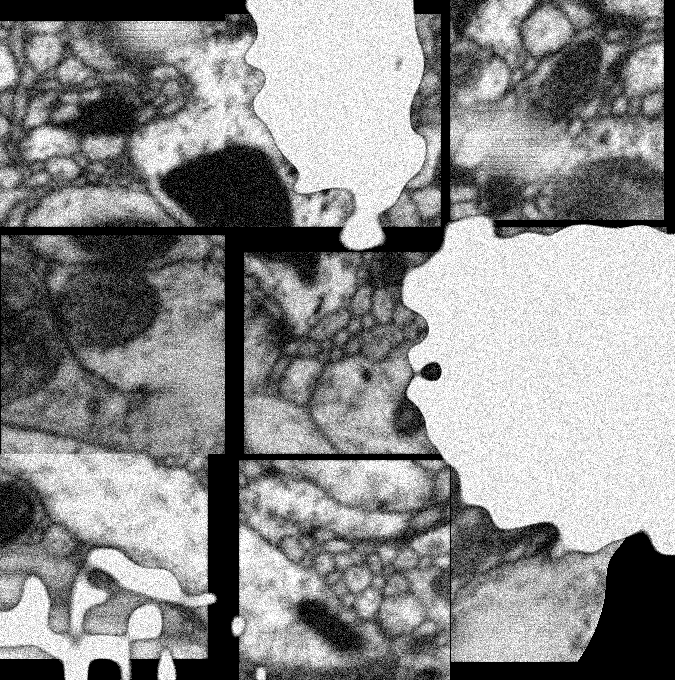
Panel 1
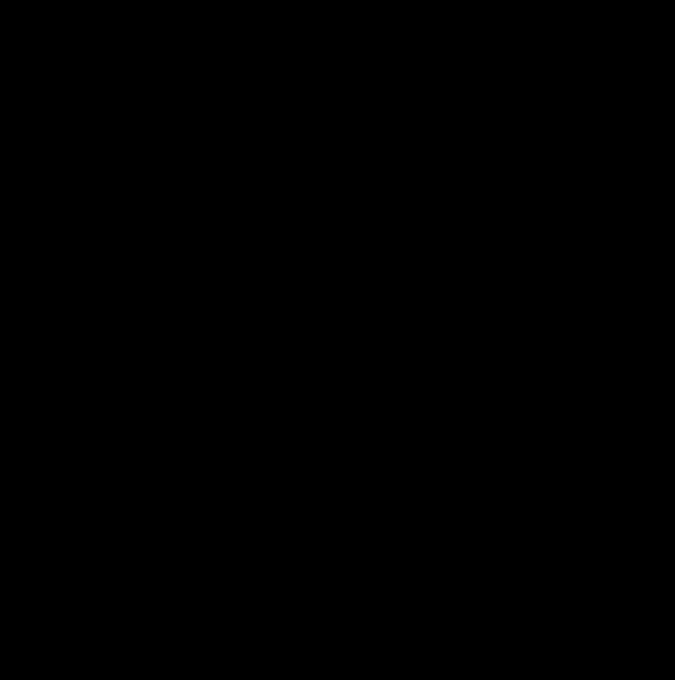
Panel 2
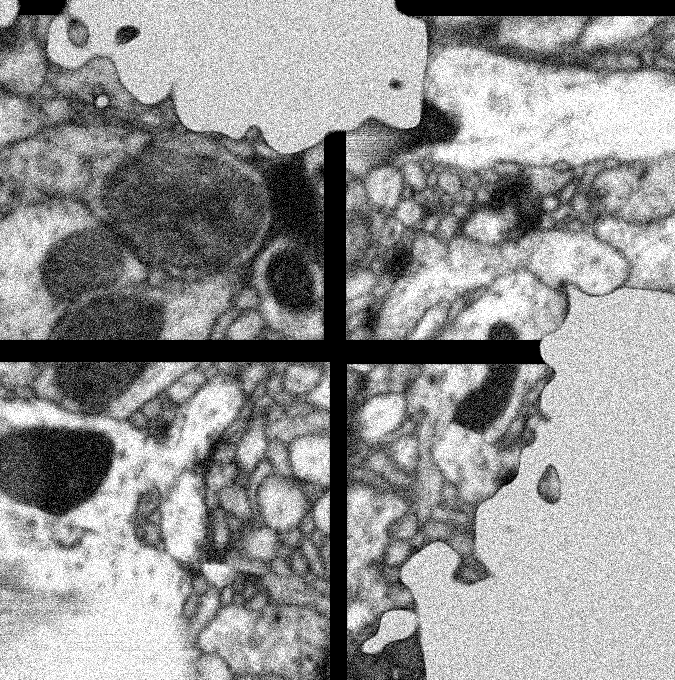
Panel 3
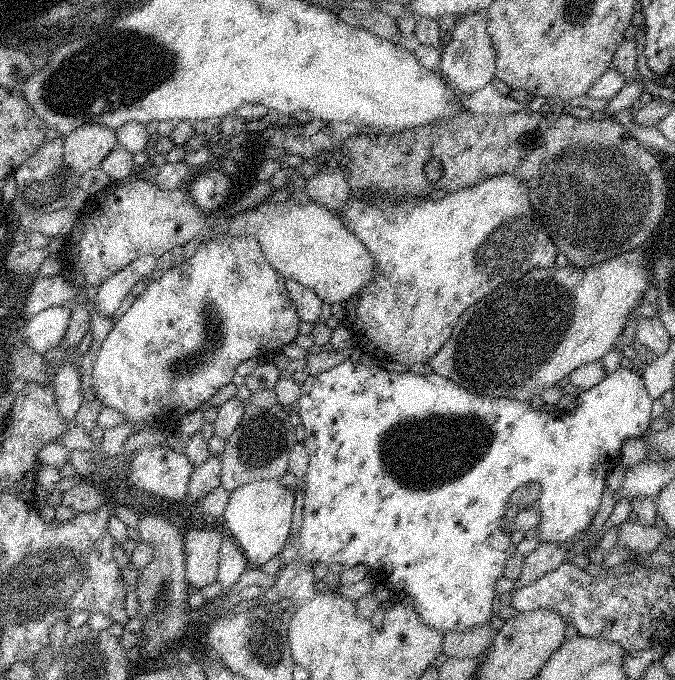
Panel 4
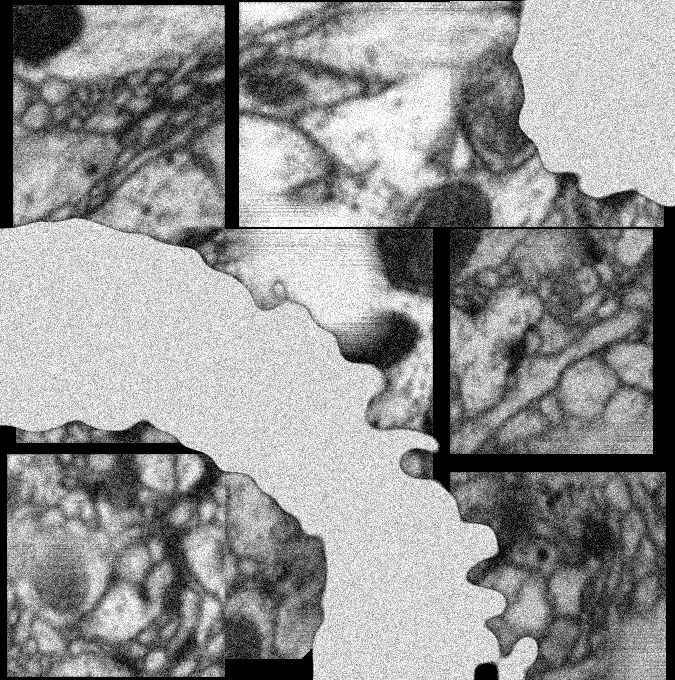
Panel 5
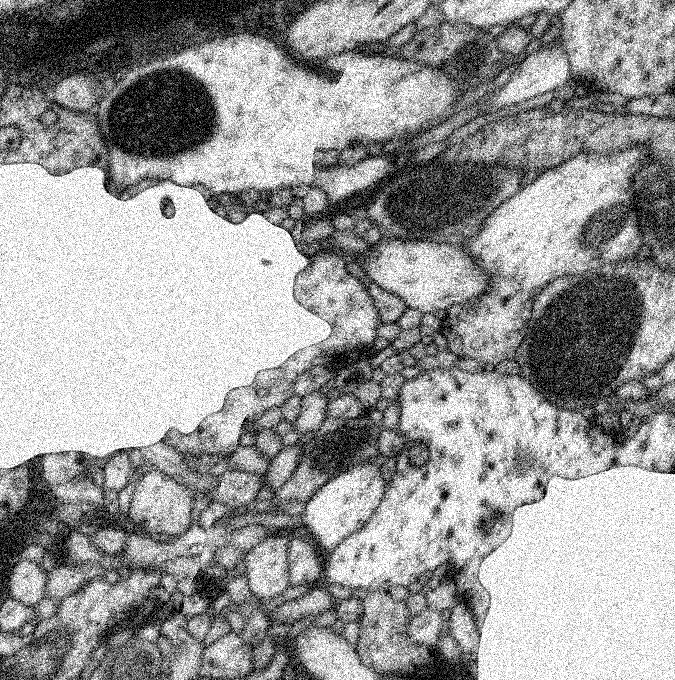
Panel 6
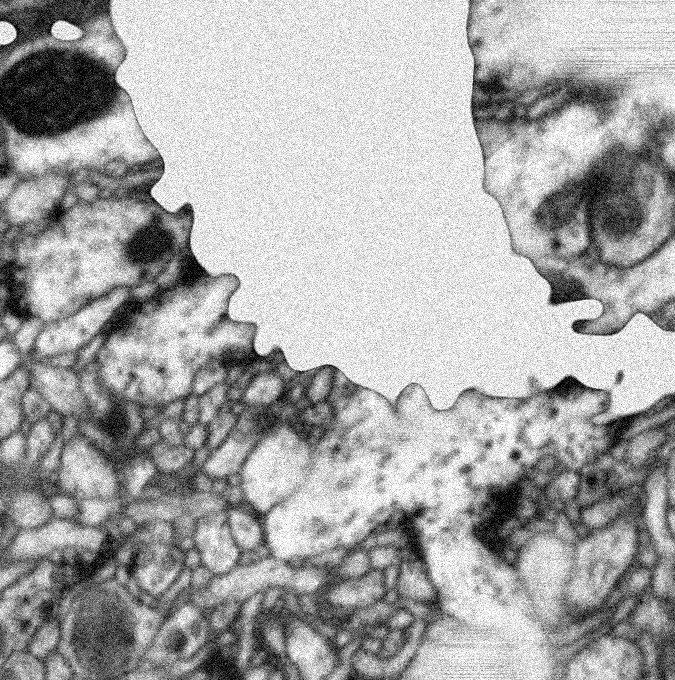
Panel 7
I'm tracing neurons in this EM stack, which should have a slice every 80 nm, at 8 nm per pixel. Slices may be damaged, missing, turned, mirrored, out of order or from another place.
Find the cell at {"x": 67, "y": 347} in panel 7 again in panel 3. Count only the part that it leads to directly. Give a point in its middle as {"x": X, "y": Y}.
{"x": 435, "y": 317}

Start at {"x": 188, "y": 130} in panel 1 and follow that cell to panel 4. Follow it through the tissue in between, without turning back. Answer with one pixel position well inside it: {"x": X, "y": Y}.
{"x": 401, "y": 472}

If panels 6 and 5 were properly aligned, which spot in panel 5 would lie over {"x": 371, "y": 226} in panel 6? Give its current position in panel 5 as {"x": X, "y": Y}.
{"x": 219, "y": 112}

